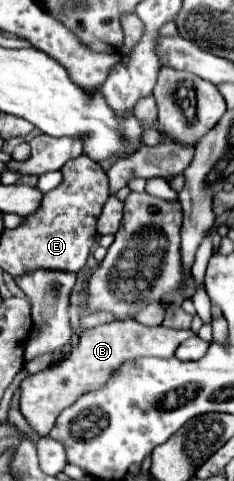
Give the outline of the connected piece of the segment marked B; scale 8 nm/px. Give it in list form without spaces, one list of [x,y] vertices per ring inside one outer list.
[[[113,321],[113,323],[103,323],[93,329],[87,329],[85,333],[79,335],[79,343],[77,347],[73,347],[69,357],[61,359],[61,363],[53,363],[45,371],[27,375],[21,381],[19,385],[21,415],[27,419],[27,423],[39,437],[45,437],[53,429],[57,415],[65,407],[75,403],[81,395],[105,387],[105,383],[123,363],[139,359],[139,357],[147,357],[147,355],[173,357],[179,343],[189,337],[191,337],[191,331],[177,331],[165,325],[147,327],[137,321]]]

